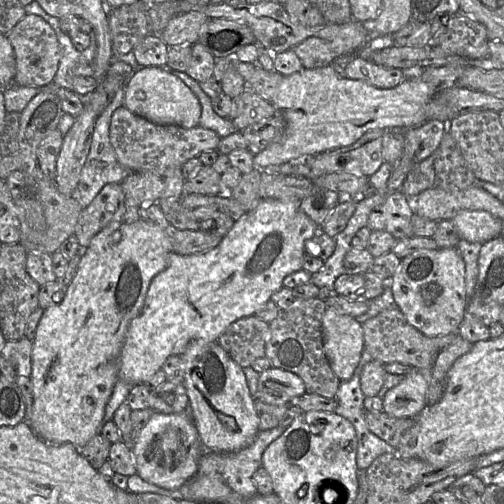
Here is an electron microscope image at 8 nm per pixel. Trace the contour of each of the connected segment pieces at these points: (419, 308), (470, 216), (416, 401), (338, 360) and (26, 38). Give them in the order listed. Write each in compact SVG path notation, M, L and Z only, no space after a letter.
M457 248L418 250L402 259L392 276L392 294L407 322L428 337L455 334L467 311L465 262Z
M460 211L451 218L460 239L484 244L501 236L503 222L487 211Z
M431 368L411 369L404 380L388 390L383 412L396 418L416 418L427 406Z
M326 308L322 317L324 352L340 381L351 379L364 351L362 324Z
M26 14L7 34L16 62L14 84L25 87L45 87L54 81L62 57L54 29L42 17Z

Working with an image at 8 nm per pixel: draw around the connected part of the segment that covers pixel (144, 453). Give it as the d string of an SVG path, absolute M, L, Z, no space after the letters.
M155 412L131 445L136 461L137 473L140 477L149 483L168 490L180 488L196 475L199 459L204 453L199 433L186 413L164 414Z

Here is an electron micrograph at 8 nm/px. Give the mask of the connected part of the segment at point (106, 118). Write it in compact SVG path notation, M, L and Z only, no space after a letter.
M121 86L114 93L112 99L98 116L95 122L90 151L81 170L75 196L80 200L83 208L88 206L101 189L109 183L121 183L132 171L122 166L116 157L115 150L110 142L110 123L113 113L124 106L125 86Z

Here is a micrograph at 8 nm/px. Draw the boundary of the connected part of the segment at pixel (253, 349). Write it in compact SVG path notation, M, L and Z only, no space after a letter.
M255 315L231 323L216 342L242 368L265 356L269 324Z

